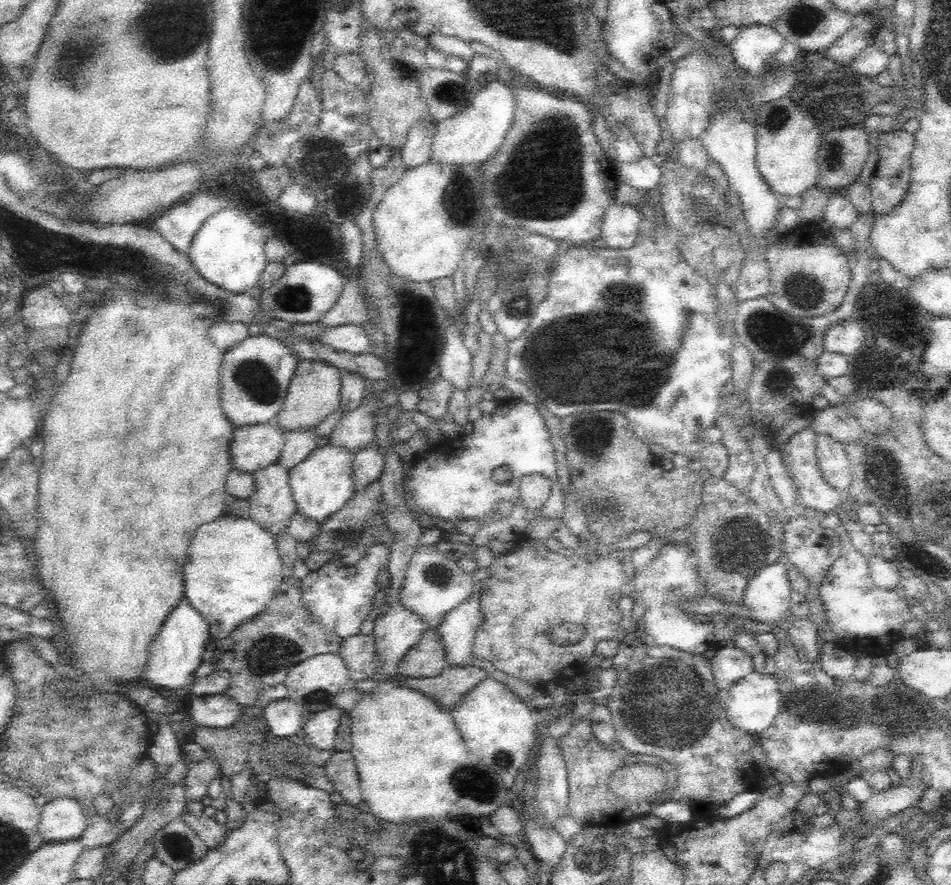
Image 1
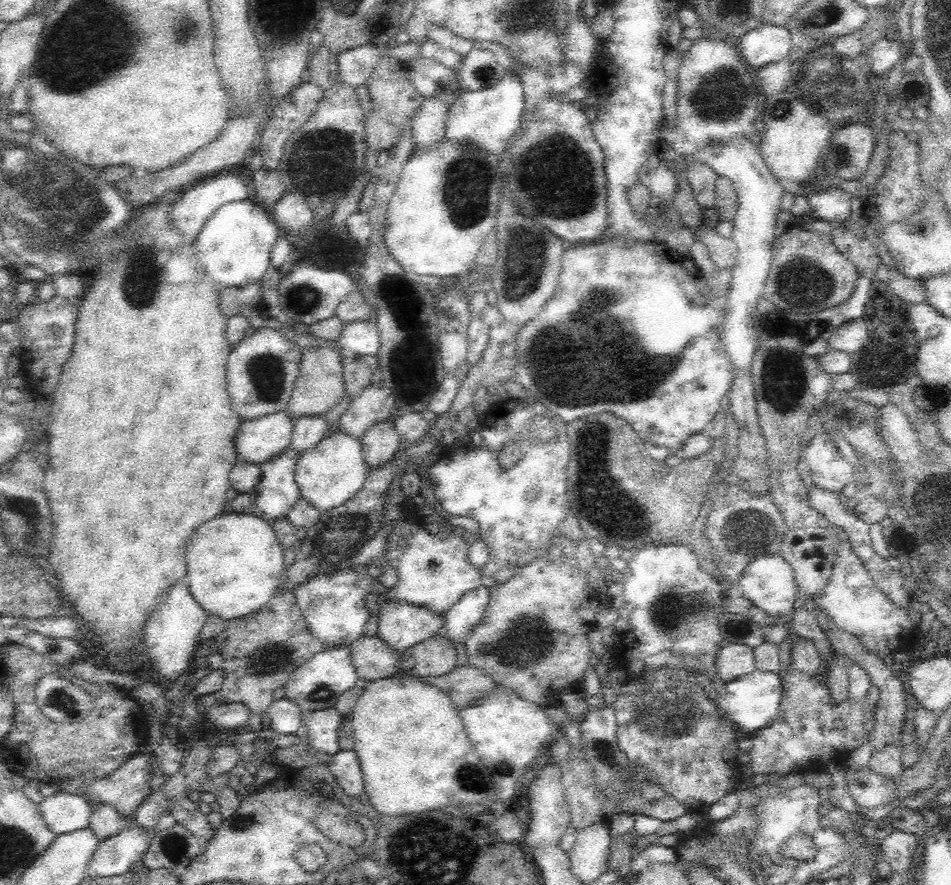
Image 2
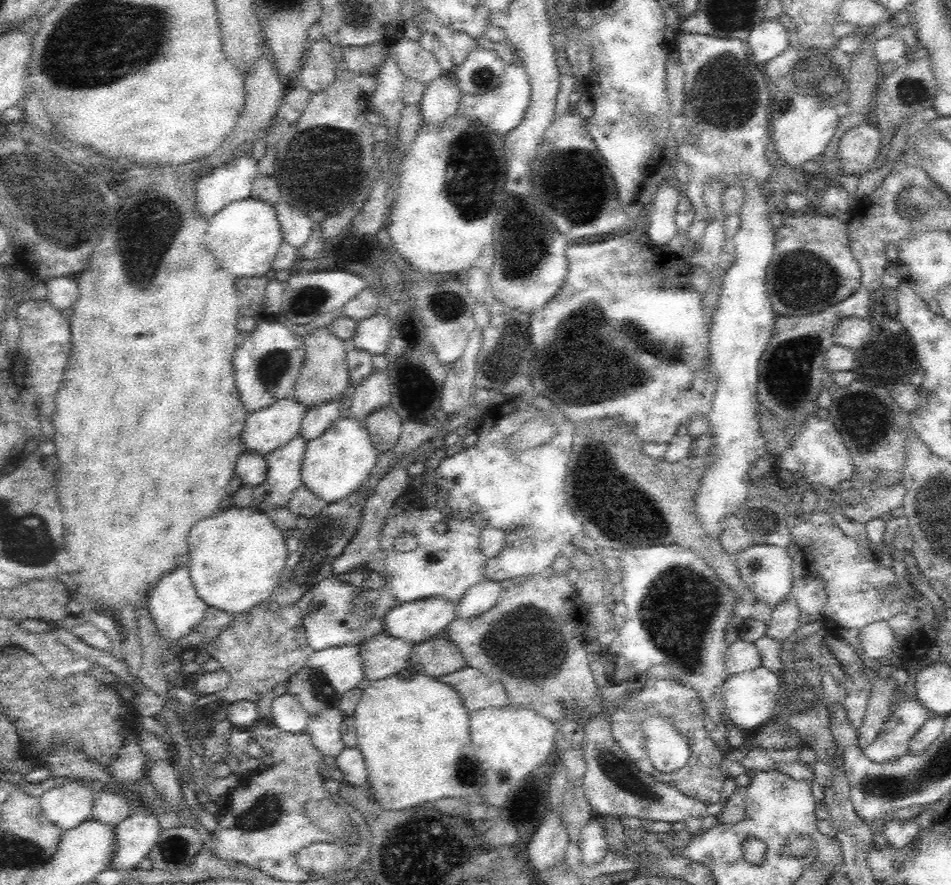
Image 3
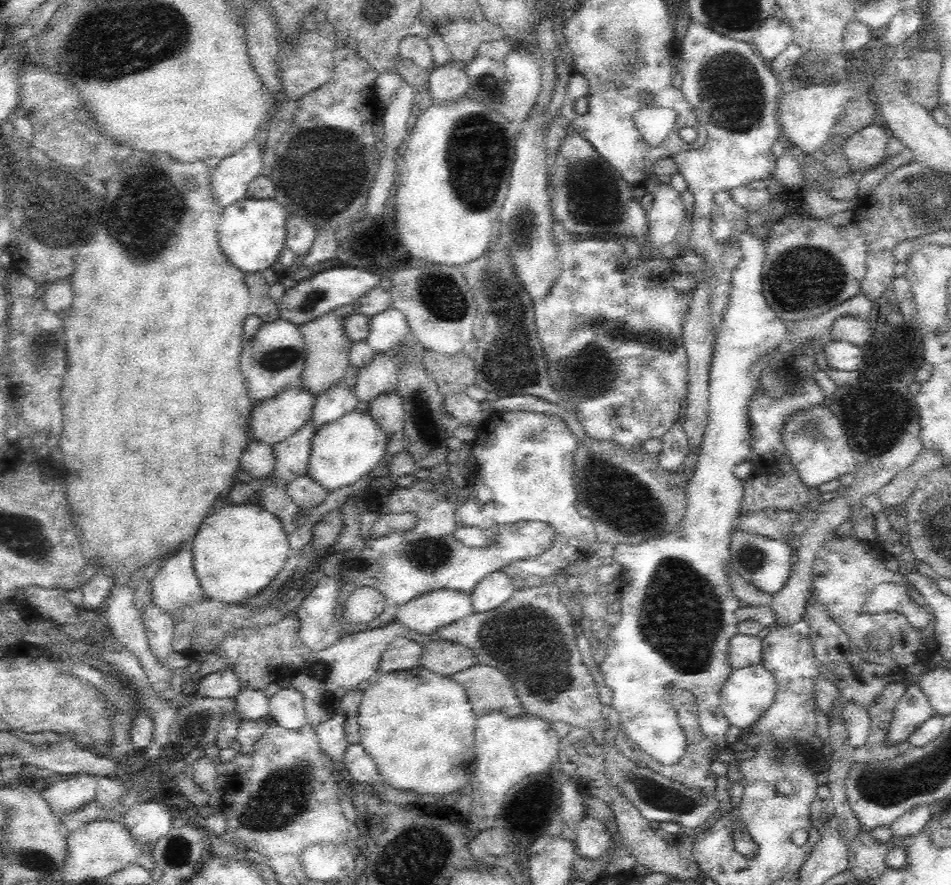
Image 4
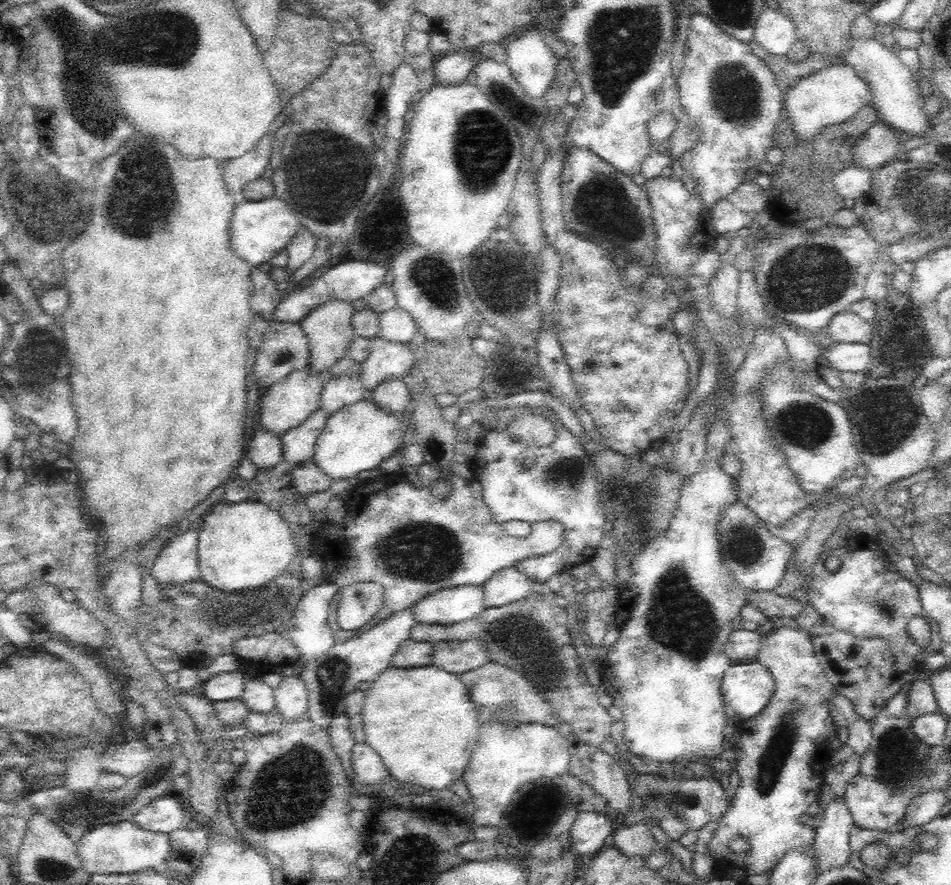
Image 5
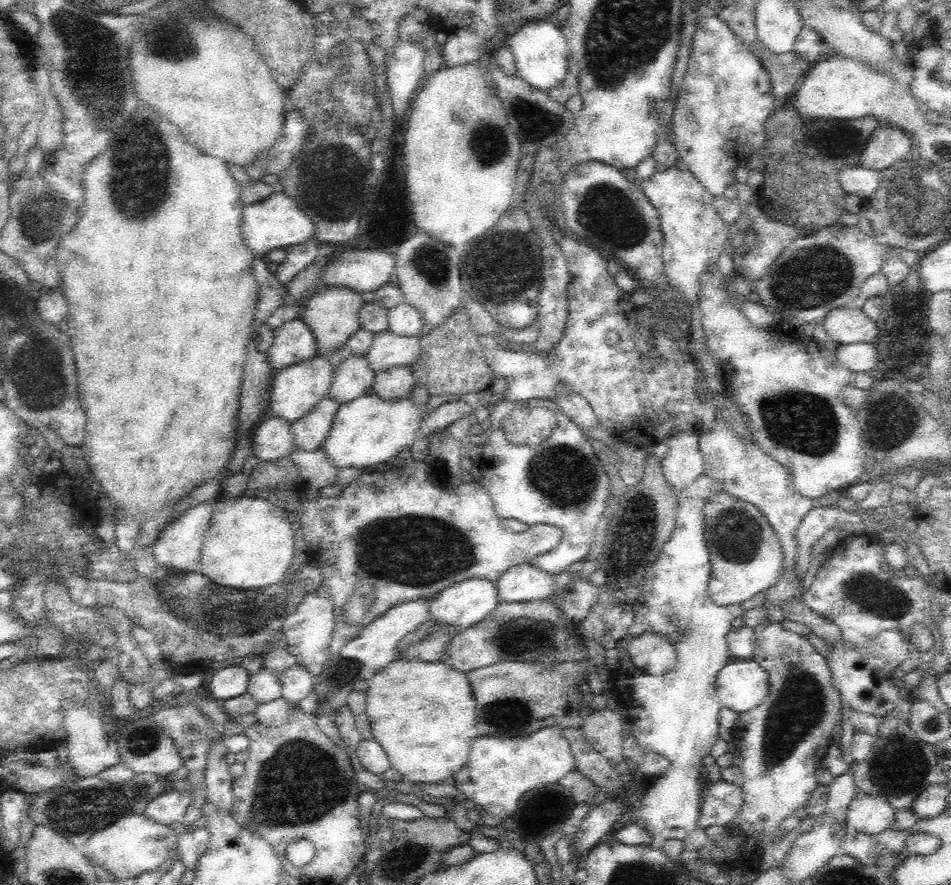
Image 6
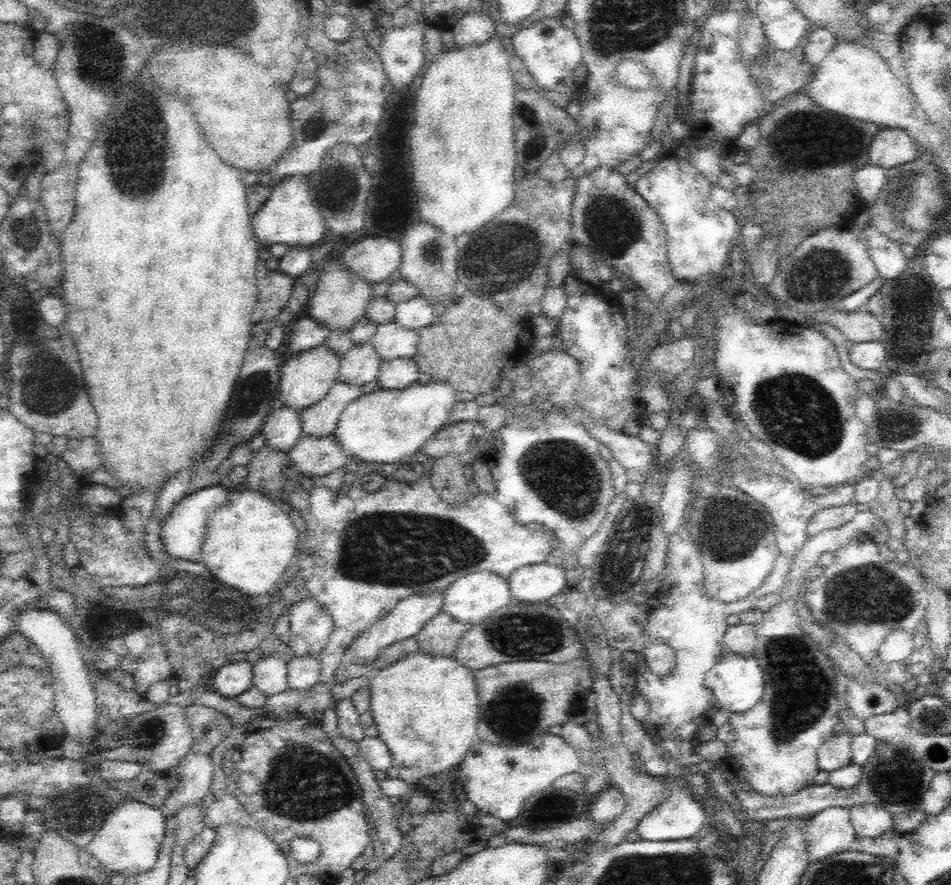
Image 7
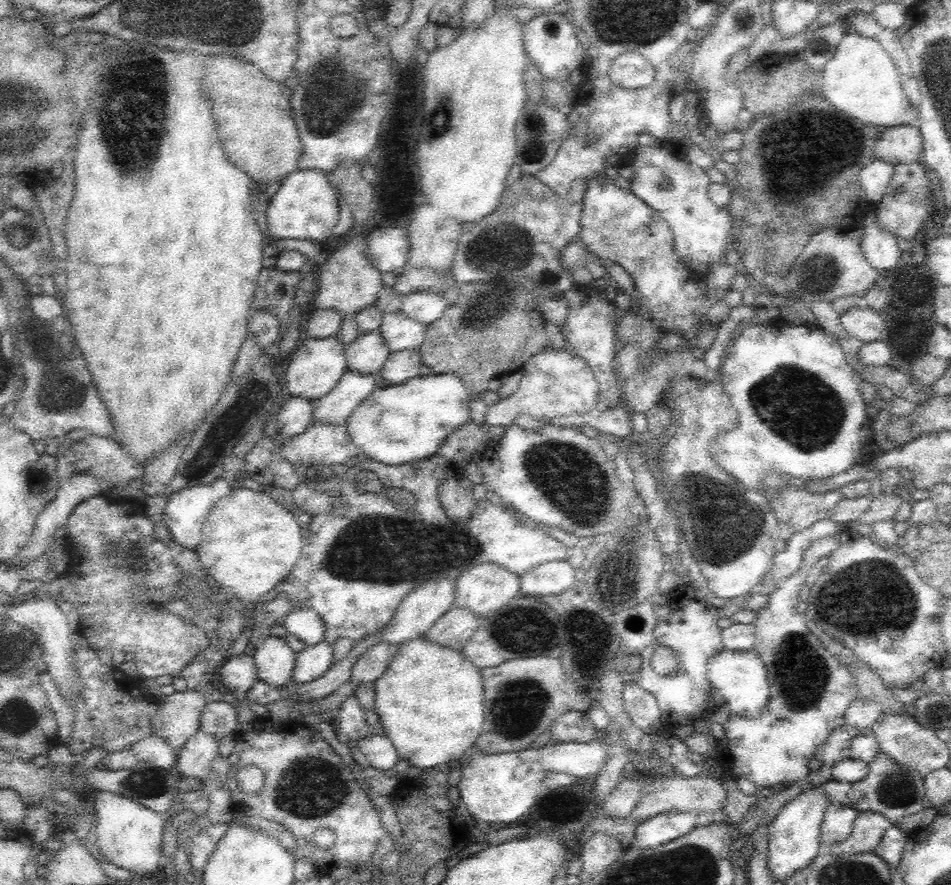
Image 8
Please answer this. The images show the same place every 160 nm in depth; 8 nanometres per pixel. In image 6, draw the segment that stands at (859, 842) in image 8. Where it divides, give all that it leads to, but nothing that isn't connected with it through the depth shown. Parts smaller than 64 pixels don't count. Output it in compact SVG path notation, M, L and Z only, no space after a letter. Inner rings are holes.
M856 790L845 824L856 832L876 835L891 828L894 816L895 809L883 796Z

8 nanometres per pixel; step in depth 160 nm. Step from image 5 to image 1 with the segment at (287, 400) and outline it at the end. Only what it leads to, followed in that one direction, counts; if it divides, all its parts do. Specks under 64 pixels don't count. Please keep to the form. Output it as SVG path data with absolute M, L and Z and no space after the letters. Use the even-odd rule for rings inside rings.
M276 423L234 427L229 452L233 469L251 474L276 464L284 448L284 429Z

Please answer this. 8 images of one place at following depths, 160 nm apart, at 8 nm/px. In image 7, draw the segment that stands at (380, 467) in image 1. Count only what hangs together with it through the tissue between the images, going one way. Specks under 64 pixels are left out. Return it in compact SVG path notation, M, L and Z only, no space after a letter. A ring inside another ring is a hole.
M414 357L383 361L377 376L378 388L385 391L408 388L418 380L418 373Z

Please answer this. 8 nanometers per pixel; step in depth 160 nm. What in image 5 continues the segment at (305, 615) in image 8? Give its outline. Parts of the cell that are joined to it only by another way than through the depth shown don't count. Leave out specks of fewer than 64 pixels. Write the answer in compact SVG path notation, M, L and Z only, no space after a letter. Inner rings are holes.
M320 581L320 584L306 592L293 610L290 620L286 622L292 642L300 653L300 662L310 662L314 658L328 652L334 646L333 632L329 626L327 616L331 600L339 593L339 589L330 581Z

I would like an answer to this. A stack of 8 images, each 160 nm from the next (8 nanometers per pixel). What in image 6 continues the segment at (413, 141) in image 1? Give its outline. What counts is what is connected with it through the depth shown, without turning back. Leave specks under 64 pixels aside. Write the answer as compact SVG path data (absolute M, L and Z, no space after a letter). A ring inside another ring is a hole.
M460 30L449 35L440 48L444 55L444 64L448 67L464 66L487 57L484 56L486 40L471 30Z

